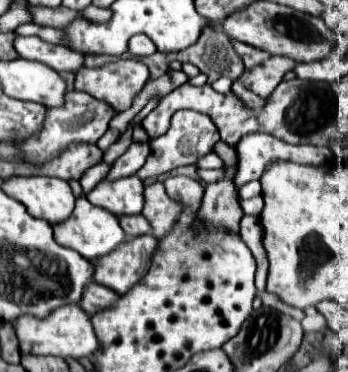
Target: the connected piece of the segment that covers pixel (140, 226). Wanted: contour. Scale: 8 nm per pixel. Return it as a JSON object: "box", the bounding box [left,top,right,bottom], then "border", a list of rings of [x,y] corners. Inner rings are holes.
{"box":[119,215,151,239],"border":[[[123,215],[123,217],[119,217],[119,223],[121,223],[127,239],[141,237],[151,231],[151,225],[143,215]]]}

